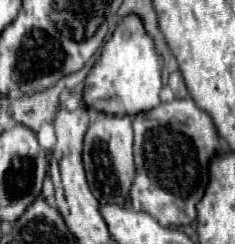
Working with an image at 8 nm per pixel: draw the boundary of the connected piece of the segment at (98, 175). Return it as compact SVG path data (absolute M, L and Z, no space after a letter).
M97 115L93 123L89 125L89 131L85 133L83 163L85 163L89 187L99 203L113 203L117 207L129 207L129 187L135 179L131 117Z

